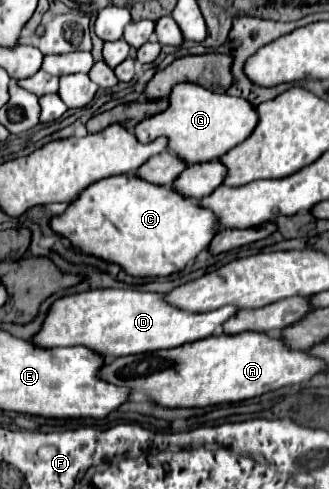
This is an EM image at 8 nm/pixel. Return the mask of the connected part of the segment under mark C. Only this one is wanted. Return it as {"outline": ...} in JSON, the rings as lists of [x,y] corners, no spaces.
{"outline":[[[116,175],[100,179],[82,189],[82,193],[66,207],[64,213],[50,219],[50,227],[60,237],[68,239],[72,249],[108,263],[116,263],[132,277],[164,277],[182,271],[202,251],[208,249],[216,233],[216,217],[208,209],[200,209],[198,203],[178,195],[172,187],[152,185],[134,175]]]}

